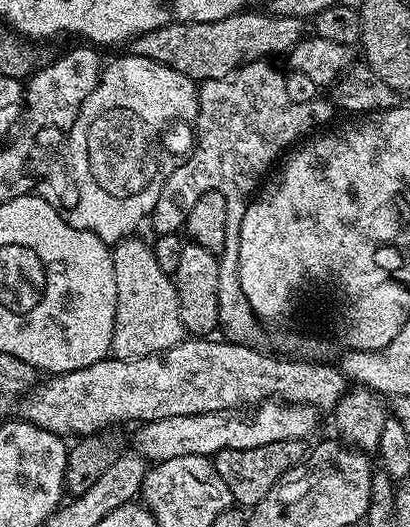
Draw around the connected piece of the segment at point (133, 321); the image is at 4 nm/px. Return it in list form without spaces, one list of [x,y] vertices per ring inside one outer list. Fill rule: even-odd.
[[[137,238],[121,240],[112,249],[117,305],[111,352],[117,358],[160,356],[187,336],[183,318],[179,314],[177,285],[170,273],[159,270],[152,243],[148,239],[133,239]]]

